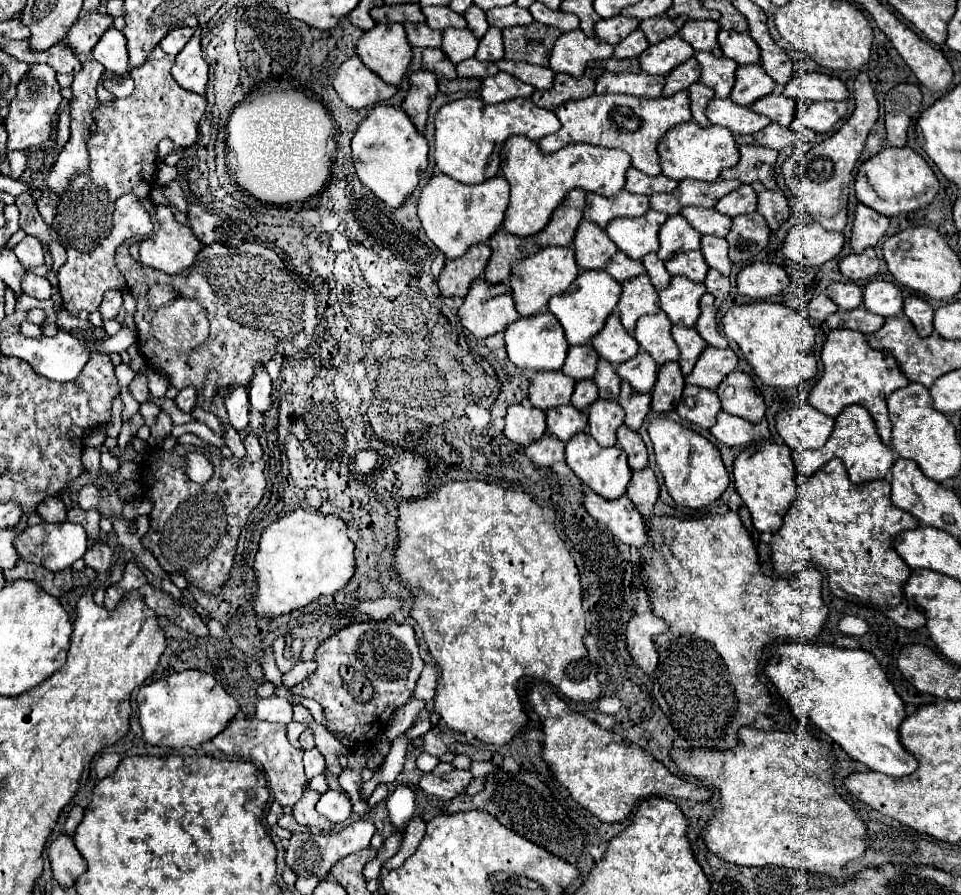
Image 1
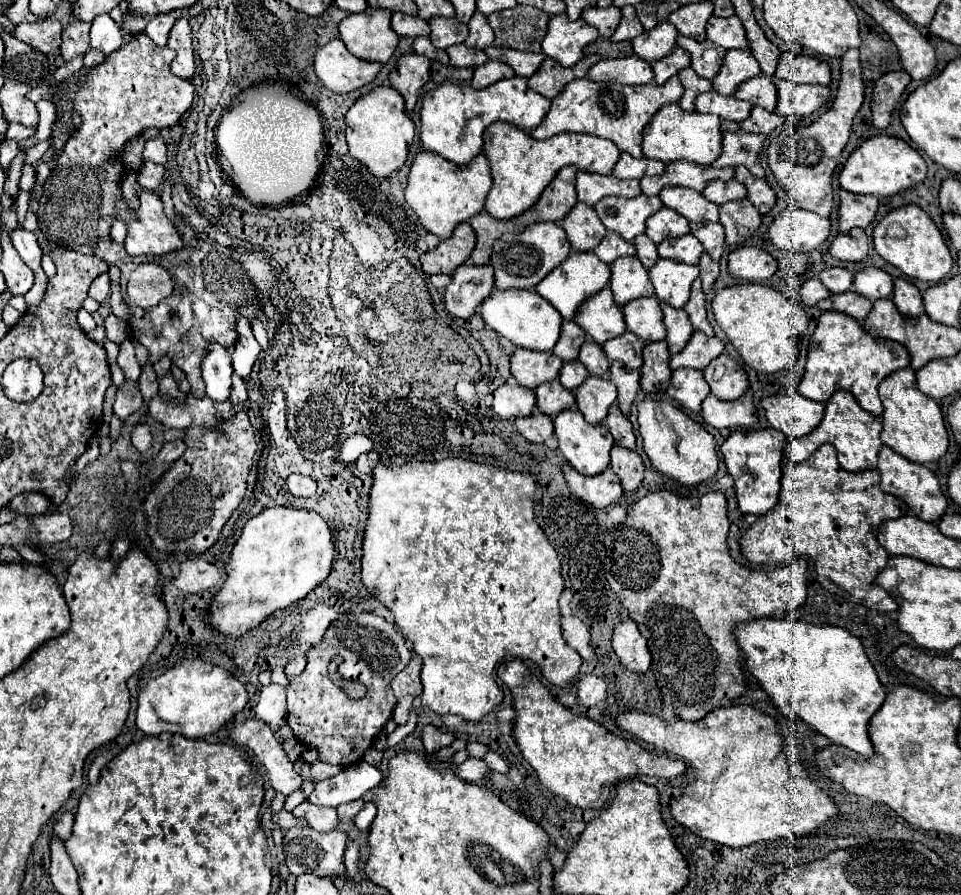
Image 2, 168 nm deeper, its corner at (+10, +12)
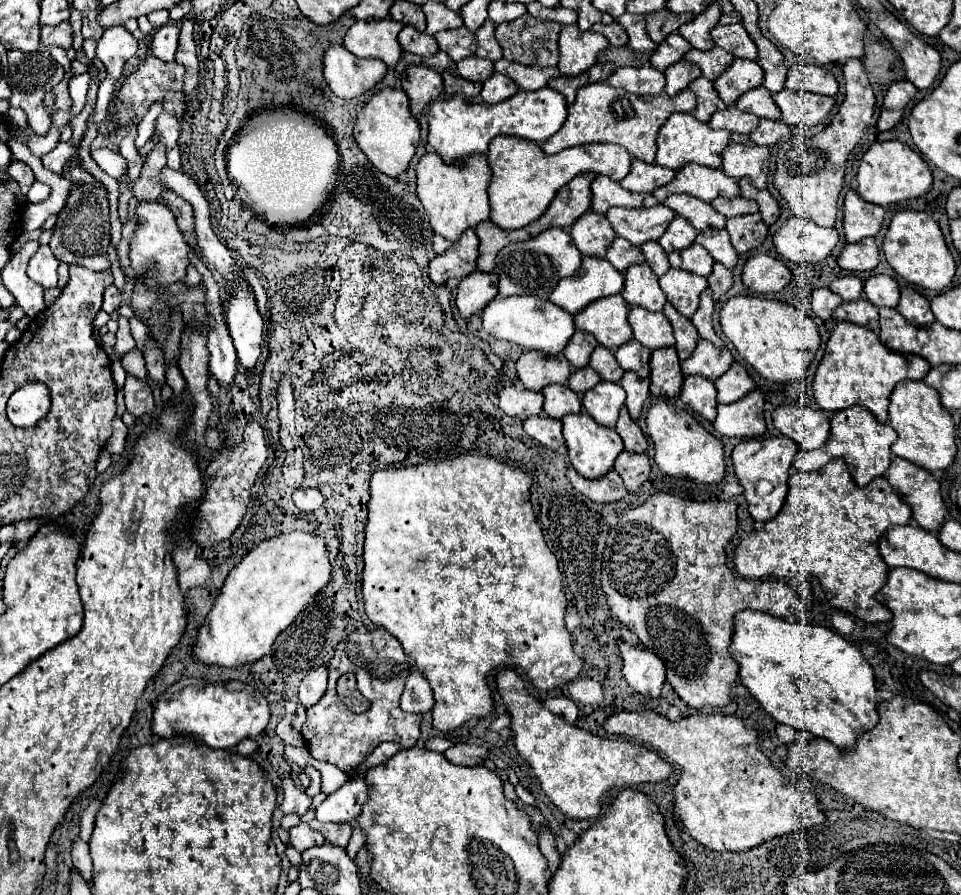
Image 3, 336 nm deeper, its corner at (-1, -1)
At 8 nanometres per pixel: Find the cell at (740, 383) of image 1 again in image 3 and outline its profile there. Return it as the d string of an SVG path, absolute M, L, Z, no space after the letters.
M734 362L730 366L730 370L714 382L714 386L718 390L718 402L720 404L738 402L738 400L742 400L742 396L750 394L756 388L754 380L748 376L744 366L740 366L738 362Z

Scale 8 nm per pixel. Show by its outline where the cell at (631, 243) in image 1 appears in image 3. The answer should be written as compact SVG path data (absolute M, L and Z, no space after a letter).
M662 204L642 210L610 208L610 212L606 212L616 236L626 238L634 246L640 246L648 240L658 240L674 216L676 214Z

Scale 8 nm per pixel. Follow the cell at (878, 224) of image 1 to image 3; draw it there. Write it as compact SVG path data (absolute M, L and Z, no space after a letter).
M848 190L844 200L844 236L848 242L876 236L884 222L884 208L864 202L854 190Z

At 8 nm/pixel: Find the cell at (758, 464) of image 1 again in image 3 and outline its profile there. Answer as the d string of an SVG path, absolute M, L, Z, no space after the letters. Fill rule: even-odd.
M786 436L764 438L764 440L756 440L756 438L744 440L734 448L732 452L734 472L740 484L744 486L744 498L748 502L748 512L754 520L768 522L780 512L784 498L788 494L788 476L790 476L788 470L790 470L790 464L796 452L798 452L798 444L790 442ZM760 480L764 480L764 484Z

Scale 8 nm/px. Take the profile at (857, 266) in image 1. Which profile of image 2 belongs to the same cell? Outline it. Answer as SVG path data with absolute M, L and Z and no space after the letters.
M851 229L847 235L837 235L829 247L833 259L839 261L863 261L867 257L867 235L863 229Z

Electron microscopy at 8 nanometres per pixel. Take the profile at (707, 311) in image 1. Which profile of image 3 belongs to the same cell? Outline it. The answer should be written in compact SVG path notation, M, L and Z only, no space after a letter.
M708 288L708 290L704 290L702 296L700 296L700 308L698 308L696 314L692 316L692 324L696 326L700 338L712 342L714 346L724 346L724 340L714 332L712 314L714 314L714 300L712 300L712 292L710 292L710 288Z

